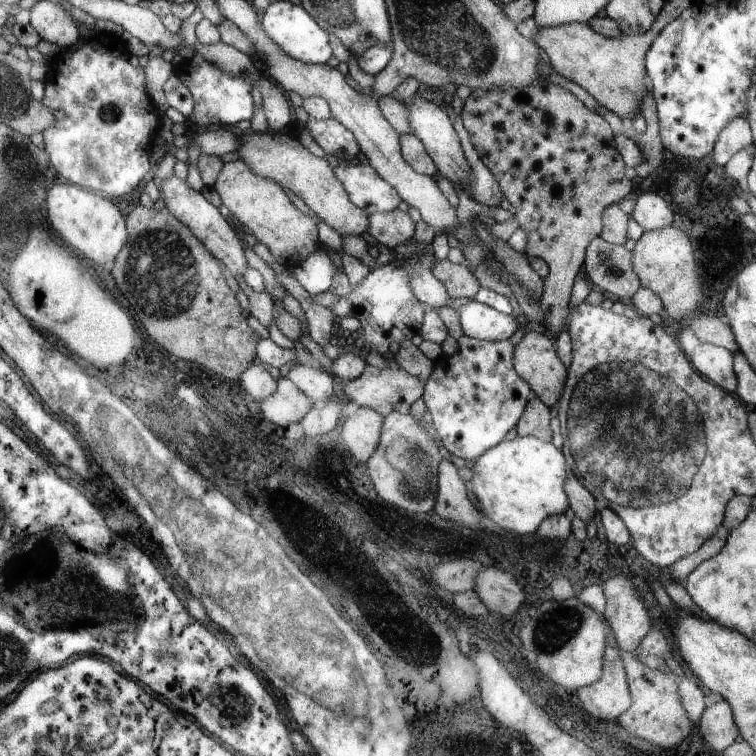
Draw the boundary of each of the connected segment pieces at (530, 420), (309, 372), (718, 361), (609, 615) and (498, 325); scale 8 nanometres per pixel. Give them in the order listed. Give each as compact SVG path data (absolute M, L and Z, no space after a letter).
M536 396L529 399L524 416L516 425L518 437L534 437L550 443L553 439L552 417L550 407Z
M298 364L285 369L283 375L288 377L308 398L314 402L328 400L337 390L335 378L324 368L313 368Z
M691 328L680 330L677 337L689 361L706 375L710 382L718 383L718 386L730 391L730 394L736 392L738 379L733 369L733 351L703 343Z
M613 576L603 584L607 599L603 616L612 632L614 632L614 638L616 639L616 644L618 644L617 647L620 650L624 650L624 652L634 652L634 650L638 652L637 649L651 631L651 623L650 616L648 616L648 612L644 608L644 604L642 604L642 600L638 598L636 589L632 587L630 582L626 580L625 576Z
M476 301L462 306L458 312L463 334L473 339L503 341L518 330L515 316Z

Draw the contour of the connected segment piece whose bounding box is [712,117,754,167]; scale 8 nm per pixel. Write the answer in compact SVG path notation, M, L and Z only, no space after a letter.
M736 117L718 134L718 140L713 146L712 160L723 167L734 154L752 142L754 140L749 121L744 117Z

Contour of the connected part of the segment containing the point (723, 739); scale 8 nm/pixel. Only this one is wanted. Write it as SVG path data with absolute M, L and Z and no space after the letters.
M724 700L706 707L701 712L699 730L703 740L716 752L726 750L740 737L732 708L729 702Z

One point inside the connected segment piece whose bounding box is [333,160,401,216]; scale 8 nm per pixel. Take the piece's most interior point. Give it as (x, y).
(367, 189)

